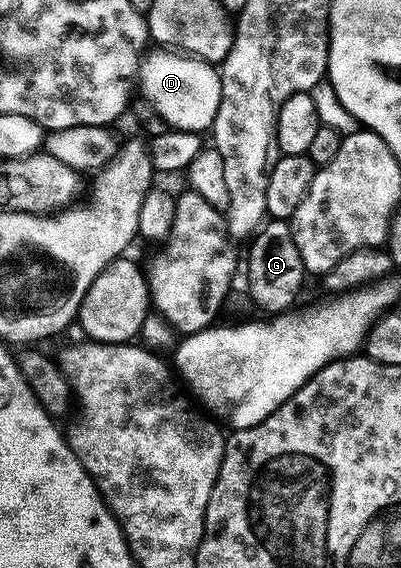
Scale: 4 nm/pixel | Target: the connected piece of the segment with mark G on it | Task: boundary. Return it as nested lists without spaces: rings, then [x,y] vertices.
[[[269,219],[261,224],[249,245],[250,295],[268,313],[288,312],[307,278],[303,257],[299,257],[299,245],[295,245],[292,226],[284,219]]]

